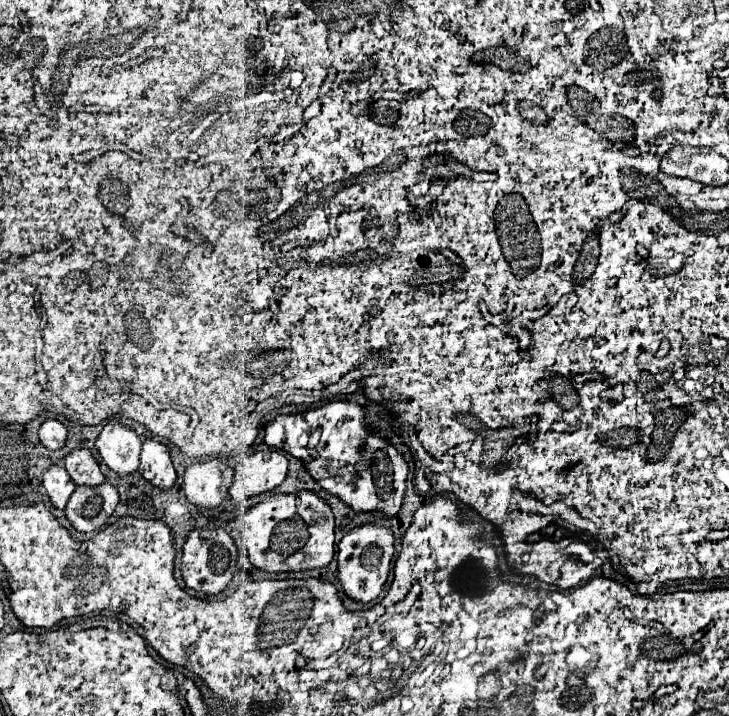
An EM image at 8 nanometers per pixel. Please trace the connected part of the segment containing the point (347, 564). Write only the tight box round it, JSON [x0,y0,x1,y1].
[337,524,393,604]

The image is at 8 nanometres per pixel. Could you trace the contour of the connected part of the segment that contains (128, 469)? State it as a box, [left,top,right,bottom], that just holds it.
[97,418,141,476]

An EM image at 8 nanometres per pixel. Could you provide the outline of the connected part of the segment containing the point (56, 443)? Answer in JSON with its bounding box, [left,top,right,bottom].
[39,418,67,450]

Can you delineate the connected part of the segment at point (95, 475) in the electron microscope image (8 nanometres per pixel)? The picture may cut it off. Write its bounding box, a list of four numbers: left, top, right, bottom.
[65,448,105,488]

